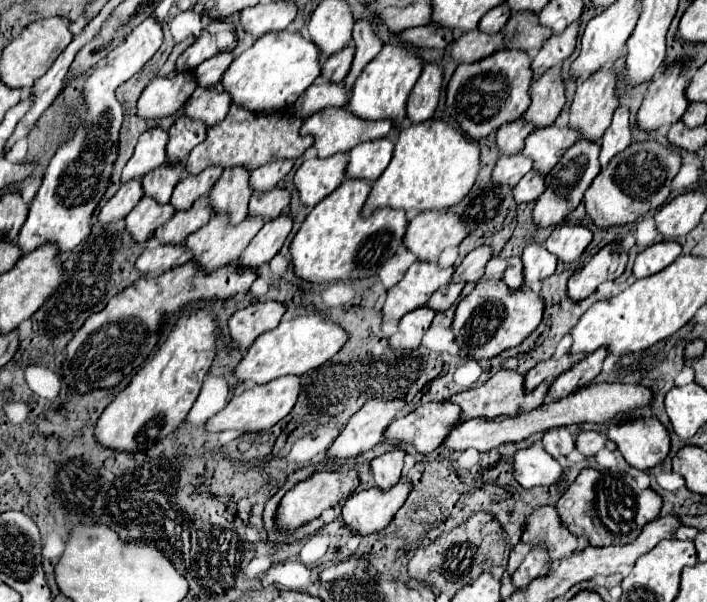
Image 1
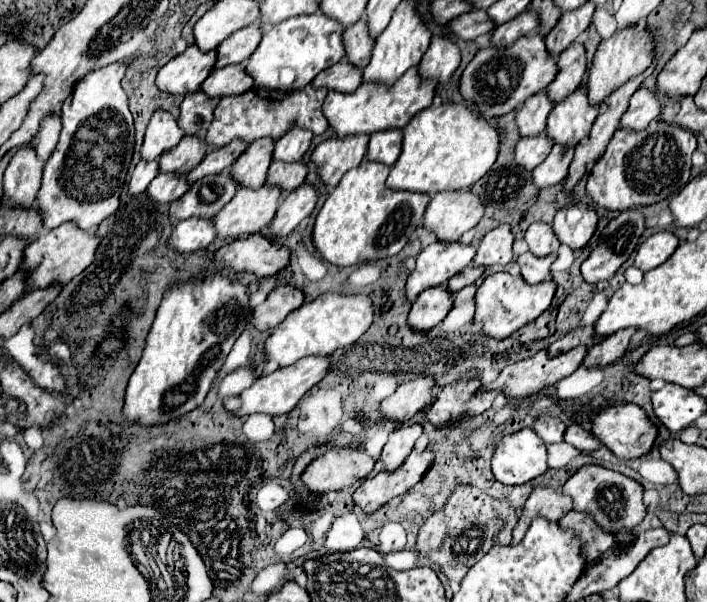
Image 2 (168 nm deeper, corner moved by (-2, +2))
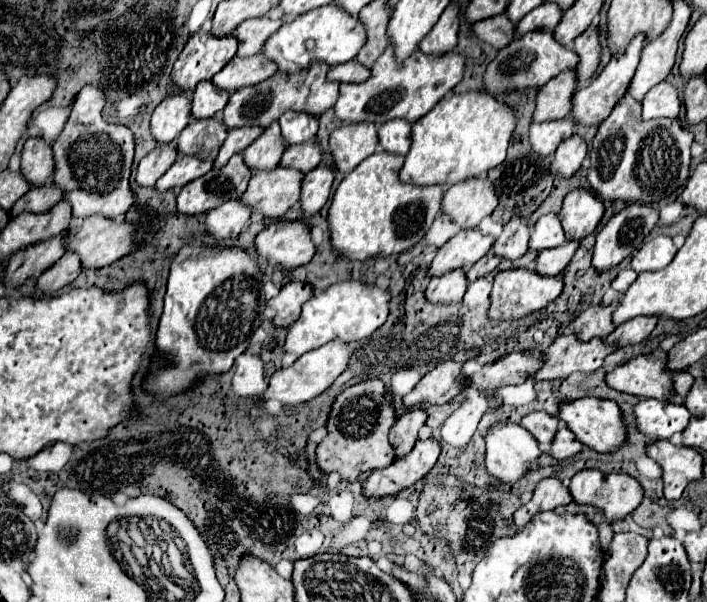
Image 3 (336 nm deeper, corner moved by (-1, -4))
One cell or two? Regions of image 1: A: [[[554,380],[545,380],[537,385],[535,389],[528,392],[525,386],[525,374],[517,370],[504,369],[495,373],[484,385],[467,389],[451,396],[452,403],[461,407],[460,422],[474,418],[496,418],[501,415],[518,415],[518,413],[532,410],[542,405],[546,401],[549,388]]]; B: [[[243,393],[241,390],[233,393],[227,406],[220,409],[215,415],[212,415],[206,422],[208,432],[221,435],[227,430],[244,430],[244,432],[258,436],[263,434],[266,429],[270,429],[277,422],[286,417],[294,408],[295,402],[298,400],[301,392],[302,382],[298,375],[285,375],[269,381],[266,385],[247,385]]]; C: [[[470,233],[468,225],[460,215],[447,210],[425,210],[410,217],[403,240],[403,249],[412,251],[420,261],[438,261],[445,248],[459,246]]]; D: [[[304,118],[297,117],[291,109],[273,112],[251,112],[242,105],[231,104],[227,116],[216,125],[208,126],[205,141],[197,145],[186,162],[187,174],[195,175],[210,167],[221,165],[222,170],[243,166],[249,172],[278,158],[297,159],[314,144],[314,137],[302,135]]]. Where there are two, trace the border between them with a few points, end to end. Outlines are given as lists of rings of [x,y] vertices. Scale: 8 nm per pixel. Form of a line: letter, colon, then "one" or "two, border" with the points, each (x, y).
A: one
B: one
C: one
D: one

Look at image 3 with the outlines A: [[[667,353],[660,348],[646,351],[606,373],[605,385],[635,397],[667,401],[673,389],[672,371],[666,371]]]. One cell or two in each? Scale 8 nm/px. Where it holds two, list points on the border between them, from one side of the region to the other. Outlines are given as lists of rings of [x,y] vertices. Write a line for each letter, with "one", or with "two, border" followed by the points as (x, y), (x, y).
A: one

